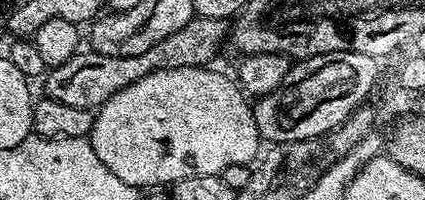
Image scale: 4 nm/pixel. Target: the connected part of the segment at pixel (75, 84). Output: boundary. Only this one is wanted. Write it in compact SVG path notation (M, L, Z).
M195 16L180 31L172 31L172 35L160 39L144 51L144 55L132 55L131 57L117 57L116 55L100 55L93 51L79 51L67 65L53 66L45 74L45 96L56 99L60 103L68 103L68 107L77 109L89 109L97 111L104 102L112 99L116 91L124 91L136 79L144 79L152 71L161 69L175 69L176 67L206 67L210 61L222 49L222 44L227 44L232 33L232 25L229 20L208 19Z

